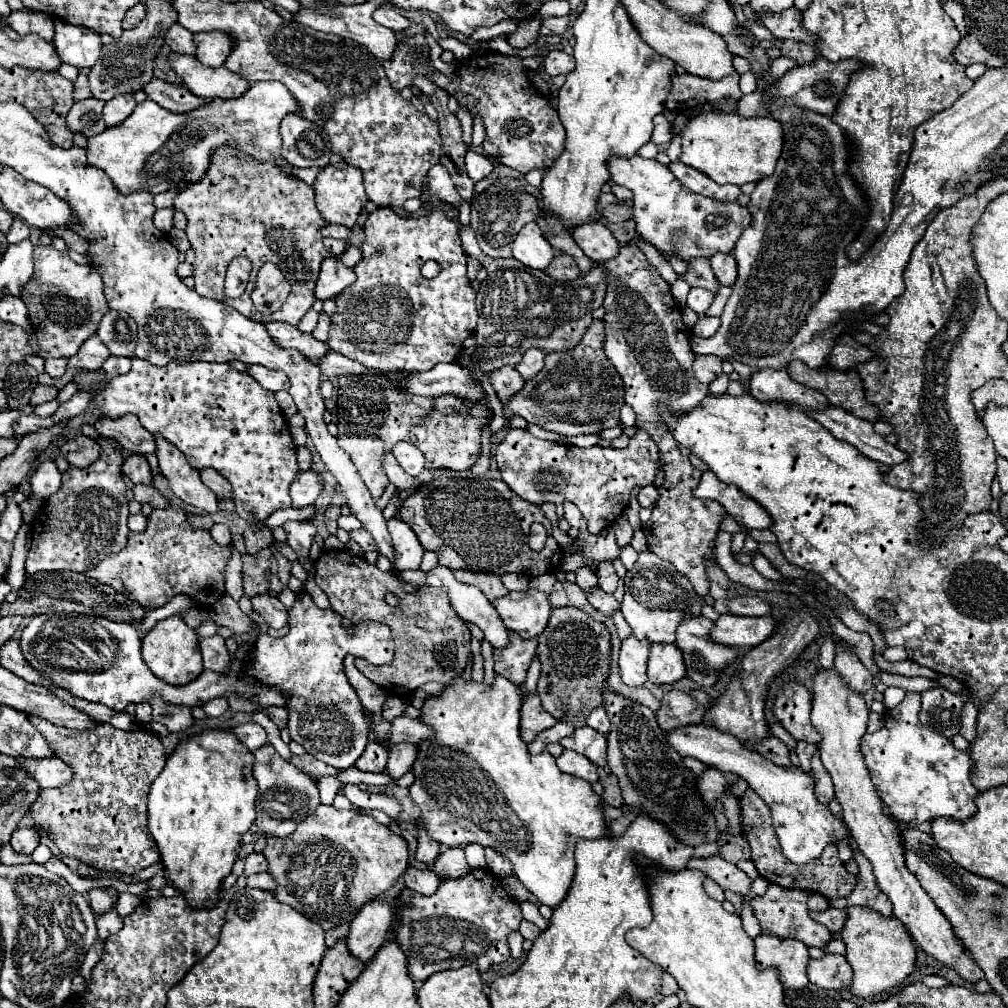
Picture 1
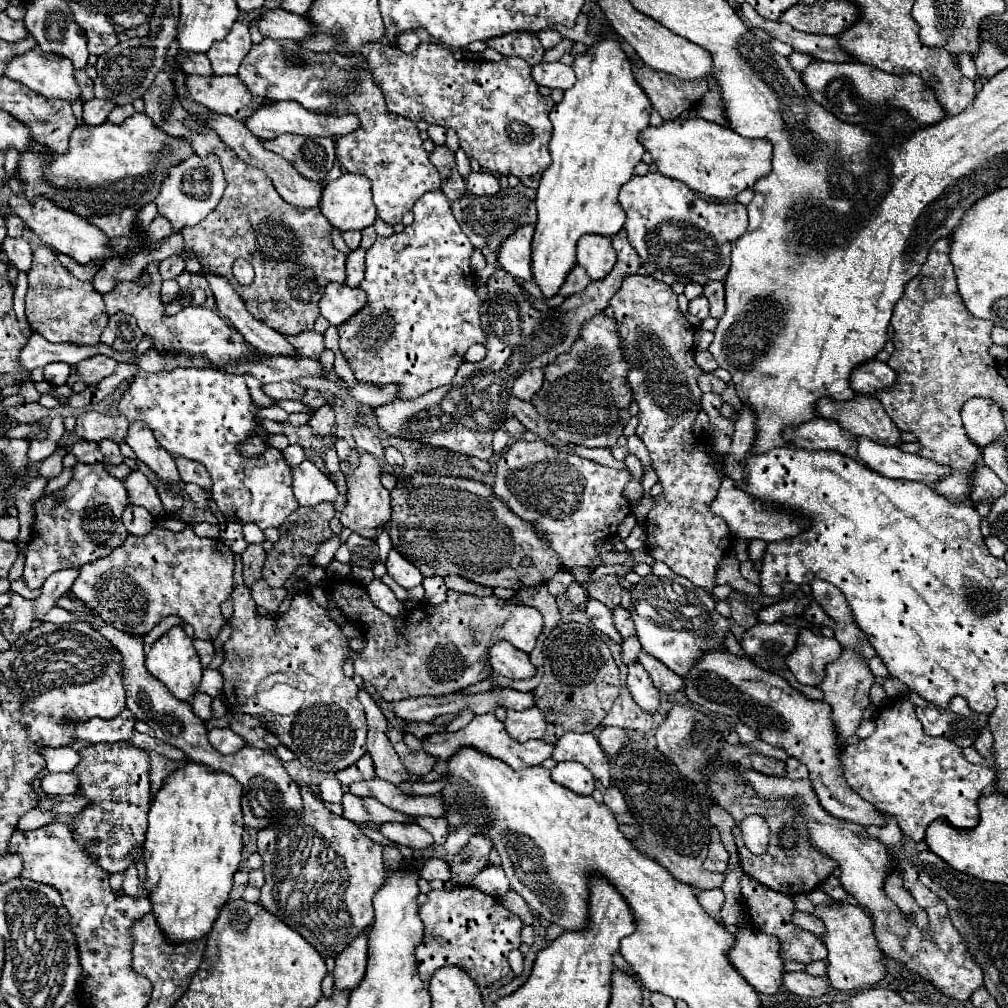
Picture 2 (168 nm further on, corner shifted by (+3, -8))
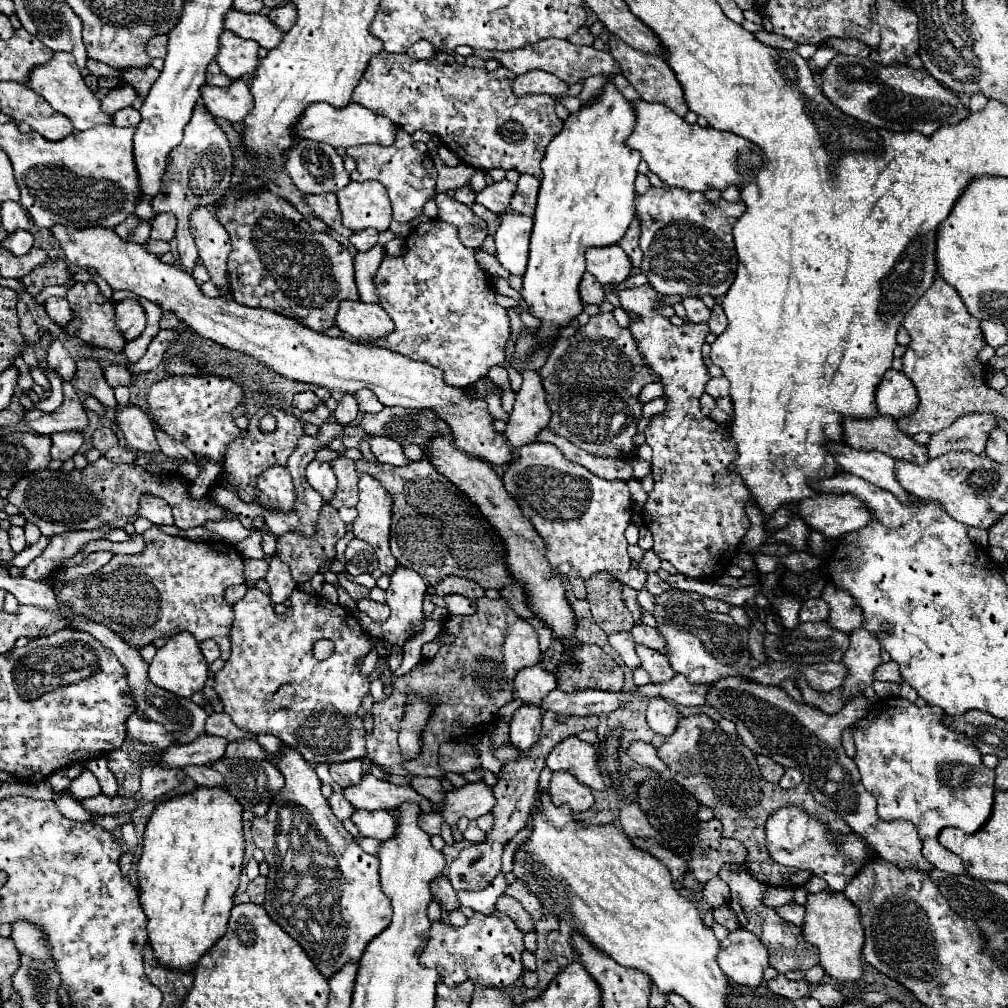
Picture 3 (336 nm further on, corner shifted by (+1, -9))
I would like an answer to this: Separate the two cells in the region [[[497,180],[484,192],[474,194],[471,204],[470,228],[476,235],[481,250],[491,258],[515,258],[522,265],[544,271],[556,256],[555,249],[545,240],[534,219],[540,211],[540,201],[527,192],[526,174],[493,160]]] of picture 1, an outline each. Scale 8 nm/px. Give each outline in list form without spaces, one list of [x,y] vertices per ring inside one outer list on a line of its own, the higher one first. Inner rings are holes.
[[[493,160],[494,169],[497,173],[497,180],[489,185],[484,192],[474,194],[471,204],[470,228],[476,235],[477,243],[481,250],[491,258],[512,258],[512,245],[519,230],[528,222],[534,221],[540,211],[540,201],[527,192],[526,174]]]
[[[534,221],[519,230],[512,245],[512,257],[522,265],[536,270],[547,269],[556,253]]]

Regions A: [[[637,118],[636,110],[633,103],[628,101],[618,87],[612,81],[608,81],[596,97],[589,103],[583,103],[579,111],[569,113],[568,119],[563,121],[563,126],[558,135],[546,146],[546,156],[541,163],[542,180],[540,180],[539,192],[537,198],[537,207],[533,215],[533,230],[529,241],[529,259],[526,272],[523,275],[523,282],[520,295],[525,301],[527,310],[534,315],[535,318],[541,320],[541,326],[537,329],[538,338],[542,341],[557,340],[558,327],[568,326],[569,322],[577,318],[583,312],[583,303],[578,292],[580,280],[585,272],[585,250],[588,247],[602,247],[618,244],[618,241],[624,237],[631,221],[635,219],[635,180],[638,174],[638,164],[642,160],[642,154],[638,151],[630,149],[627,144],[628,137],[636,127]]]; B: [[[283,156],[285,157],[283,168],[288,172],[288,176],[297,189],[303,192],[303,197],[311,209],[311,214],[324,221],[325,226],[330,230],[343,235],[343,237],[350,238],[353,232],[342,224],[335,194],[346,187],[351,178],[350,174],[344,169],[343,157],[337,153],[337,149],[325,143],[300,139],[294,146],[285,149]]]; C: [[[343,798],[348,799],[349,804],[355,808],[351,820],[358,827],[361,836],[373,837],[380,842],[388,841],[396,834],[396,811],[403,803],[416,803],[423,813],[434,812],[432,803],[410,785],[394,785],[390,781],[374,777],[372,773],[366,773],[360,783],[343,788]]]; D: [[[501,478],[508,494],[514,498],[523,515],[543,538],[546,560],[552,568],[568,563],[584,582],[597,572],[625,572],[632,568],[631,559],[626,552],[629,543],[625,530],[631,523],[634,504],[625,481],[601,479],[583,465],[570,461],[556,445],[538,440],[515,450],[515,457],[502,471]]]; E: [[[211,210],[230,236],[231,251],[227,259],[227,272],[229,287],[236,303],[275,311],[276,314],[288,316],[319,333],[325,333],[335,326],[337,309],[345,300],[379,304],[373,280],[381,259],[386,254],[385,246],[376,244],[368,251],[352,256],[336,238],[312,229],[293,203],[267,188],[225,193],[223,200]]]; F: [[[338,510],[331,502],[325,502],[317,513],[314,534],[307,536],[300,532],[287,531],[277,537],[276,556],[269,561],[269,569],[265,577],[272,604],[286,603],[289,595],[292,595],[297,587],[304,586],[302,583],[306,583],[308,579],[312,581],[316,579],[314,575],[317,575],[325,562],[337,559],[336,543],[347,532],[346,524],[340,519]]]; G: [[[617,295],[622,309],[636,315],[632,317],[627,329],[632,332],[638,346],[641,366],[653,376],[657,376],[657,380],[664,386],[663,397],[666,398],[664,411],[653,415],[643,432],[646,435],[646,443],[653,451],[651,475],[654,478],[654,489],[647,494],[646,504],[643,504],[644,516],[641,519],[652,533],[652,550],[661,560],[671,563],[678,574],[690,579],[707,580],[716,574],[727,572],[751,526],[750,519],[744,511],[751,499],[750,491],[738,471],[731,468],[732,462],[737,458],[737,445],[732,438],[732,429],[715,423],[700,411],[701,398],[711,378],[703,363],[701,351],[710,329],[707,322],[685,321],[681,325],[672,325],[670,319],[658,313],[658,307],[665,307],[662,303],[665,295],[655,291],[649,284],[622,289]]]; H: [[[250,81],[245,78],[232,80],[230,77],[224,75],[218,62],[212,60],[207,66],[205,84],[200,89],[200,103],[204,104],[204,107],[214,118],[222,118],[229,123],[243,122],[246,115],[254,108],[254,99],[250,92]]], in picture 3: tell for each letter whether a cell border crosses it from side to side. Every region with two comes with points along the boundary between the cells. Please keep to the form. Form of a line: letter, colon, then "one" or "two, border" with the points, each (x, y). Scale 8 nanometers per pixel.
A: one
B: two, border (335, 193), (331, 191), (327, 193), (303, 194)
C: two, border (355, 810), (384, 809), (395, 813)
D: one
E: two, border (354, 256), (352, 263), (353, 275), (359, 299)
F: two, border (276, 556), (288, 567), (293, 580), (298, 586)
G: one
H: two, border (233, 80), (226, 86), (205, 84)

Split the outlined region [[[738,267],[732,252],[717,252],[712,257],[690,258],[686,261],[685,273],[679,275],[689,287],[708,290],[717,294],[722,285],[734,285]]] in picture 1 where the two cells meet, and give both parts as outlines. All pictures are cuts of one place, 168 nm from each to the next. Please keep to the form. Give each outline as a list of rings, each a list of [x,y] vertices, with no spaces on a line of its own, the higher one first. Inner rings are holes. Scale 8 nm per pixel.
[[[717,252],[710,257],[711,269],[722,285],[734,285],[738,275],[738,267],[732,252]]]
[[[697,257],[687,260],[686,271],[679,275],[679,279],[687,282],[689,287],[702,288],[714,295],[722,287],[722,284],[717,281],[713,269],[711,269],[710,257]]]

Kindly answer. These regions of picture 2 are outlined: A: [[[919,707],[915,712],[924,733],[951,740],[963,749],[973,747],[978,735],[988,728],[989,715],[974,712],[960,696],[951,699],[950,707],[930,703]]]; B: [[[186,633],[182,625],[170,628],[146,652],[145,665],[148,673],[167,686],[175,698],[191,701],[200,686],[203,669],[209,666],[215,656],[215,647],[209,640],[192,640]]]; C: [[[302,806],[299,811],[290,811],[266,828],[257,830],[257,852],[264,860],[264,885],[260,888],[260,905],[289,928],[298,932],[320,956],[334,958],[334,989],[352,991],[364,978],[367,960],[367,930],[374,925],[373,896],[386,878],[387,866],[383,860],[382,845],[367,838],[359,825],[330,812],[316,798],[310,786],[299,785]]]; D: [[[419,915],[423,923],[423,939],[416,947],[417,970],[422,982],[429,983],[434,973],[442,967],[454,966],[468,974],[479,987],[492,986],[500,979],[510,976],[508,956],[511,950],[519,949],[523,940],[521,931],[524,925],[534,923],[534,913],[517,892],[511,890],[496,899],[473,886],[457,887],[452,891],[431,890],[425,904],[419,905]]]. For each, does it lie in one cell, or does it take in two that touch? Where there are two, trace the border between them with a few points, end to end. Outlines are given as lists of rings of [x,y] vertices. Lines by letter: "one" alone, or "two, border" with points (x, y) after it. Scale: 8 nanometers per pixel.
A: one
B: two, border (193, 640), (193, 648), (203, 668)
C: two, border (366, 933), (361, 933), (335, 959)
D: two, border (499, 899), (505, 907), (513, 911), (525, 924)

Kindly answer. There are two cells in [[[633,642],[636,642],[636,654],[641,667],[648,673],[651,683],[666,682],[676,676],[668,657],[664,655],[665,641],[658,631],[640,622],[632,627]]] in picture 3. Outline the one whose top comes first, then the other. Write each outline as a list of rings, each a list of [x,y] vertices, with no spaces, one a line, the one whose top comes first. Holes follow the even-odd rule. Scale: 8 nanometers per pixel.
[[[640,622],[632,627],[630,634],[632,634],[633,642],[636,644],[645,645],[650,649],[665,652],[665,641],[658,631],[652,627]]]
[[[637,644],[636,654],[641,661],[641,667],[648,673],[651,683],[657,684],[666,682],[676,676],[668,657],[664,652],[650,649],[645,645]]]

